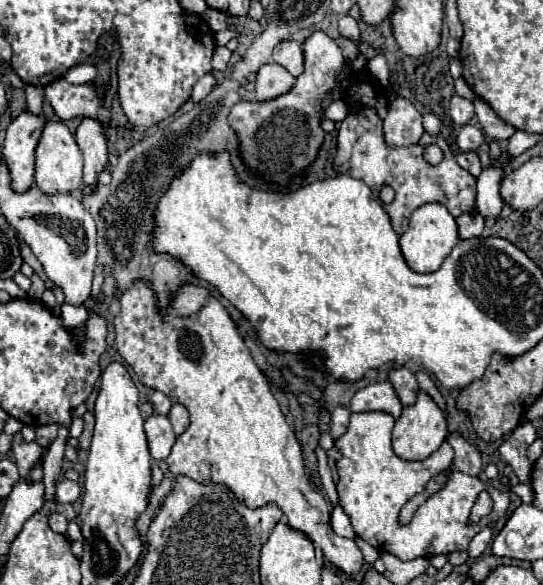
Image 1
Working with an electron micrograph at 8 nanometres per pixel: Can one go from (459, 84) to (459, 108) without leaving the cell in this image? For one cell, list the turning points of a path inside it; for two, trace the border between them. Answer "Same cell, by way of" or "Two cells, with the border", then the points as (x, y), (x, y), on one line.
Two cells, with the border (452, 94), (456, 94), (458, 95), (458, 97), (462, 97), (462, 99), (468, 99), (468, 101), (474, 102)

